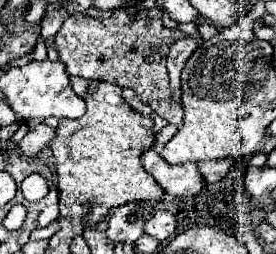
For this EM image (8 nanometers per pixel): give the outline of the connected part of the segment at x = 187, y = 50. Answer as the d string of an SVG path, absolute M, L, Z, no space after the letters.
M191 37L173 43L171 49L169 49L169 55L167 55L167 71L169 71L173 95L181 95L181 89L179 89L181 71L183 71L187 59L191 57L191 53L193 53L195 49L197 49L197 43L195 43L195 39L191 39Z

